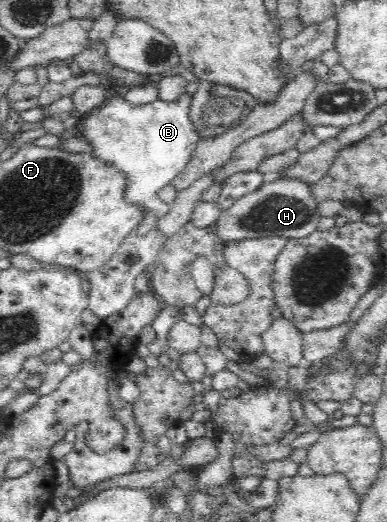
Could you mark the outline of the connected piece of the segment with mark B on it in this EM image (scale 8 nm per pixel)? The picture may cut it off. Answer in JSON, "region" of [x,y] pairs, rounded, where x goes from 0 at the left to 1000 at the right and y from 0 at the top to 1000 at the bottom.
{"region":[[[289,176],[284,192],[271,190],[253,215],[217,226],[212,257],[202,262],[233,272],[238,291],[227,293],[227,299],[238,301],[238,307],[258,308],[258,314],[284,314],[289,322],[305,322],[300,330],[320,331],[326,341],[320,383],[333,395],[372,395],[370,408],[388,404],[401,412],[401,406],[408,406],[408,418],[434,414],[439,398],[429,398],[429,391],[408,379],[408,370],[473,330],[517,268],[496,232],[486,228],[491,195],[494,182],[475,178],[455,190],[408,190],[382,199],[341,199],[323,190],[323,180],[315,186]]]}

